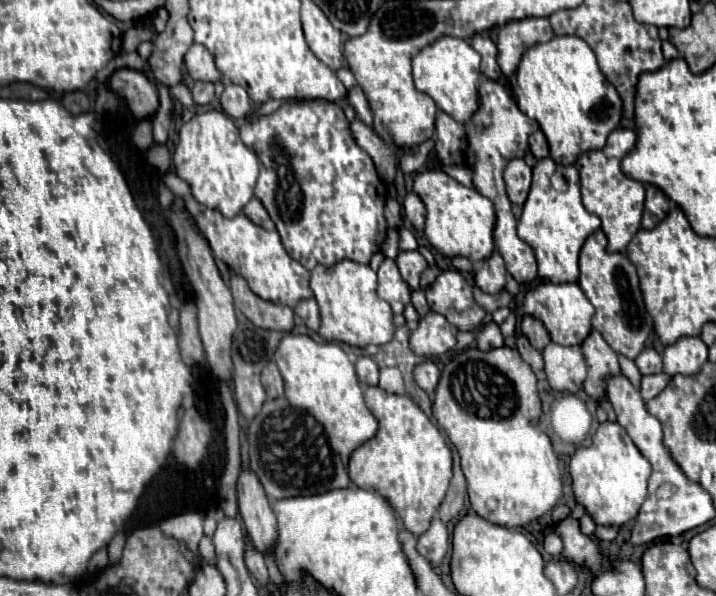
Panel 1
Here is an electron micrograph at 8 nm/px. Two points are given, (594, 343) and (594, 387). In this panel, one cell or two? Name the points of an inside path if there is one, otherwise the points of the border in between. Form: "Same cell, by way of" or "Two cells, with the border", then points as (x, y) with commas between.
Same cell, by way of (594, 355), (595, 372)

